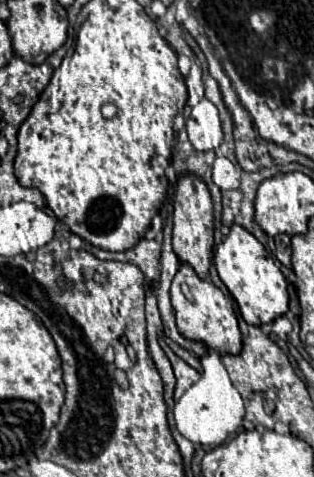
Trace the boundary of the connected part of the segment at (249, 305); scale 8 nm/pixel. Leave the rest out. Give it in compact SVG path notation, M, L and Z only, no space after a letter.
M233 226L229 236L215 250L215 268L219 278L225 282L229 292L233 294L243 320L251 326L263 326L283 316L289 308L287 280L273 256L265 250L265 246L245 228Z

